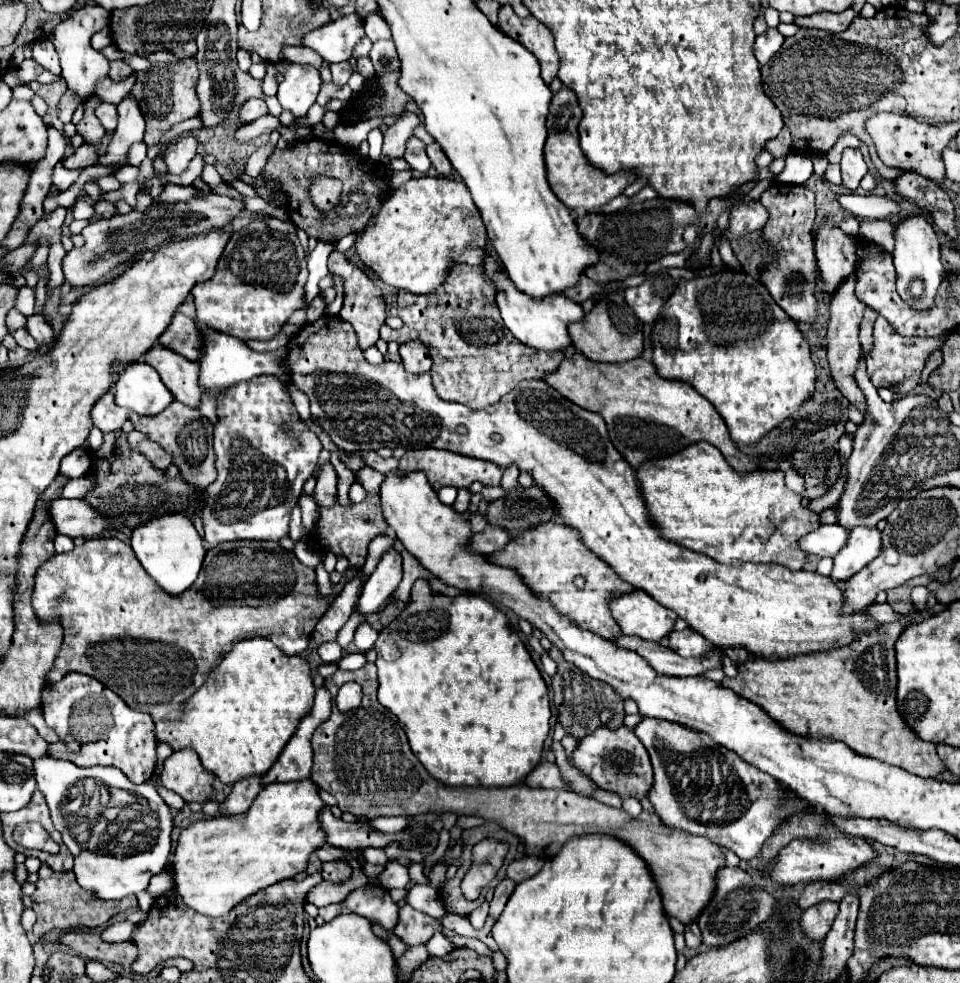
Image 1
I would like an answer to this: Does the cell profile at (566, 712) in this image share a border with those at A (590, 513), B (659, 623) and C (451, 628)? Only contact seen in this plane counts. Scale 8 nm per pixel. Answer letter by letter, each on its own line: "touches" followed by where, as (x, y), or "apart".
A: apart
B: apart
C: touches (549, 692)

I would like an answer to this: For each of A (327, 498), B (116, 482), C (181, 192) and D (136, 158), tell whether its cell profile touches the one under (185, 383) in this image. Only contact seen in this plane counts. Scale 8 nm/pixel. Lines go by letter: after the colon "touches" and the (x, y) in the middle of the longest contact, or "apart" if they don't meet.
A: apart
B: apart
C: apart
D: apart

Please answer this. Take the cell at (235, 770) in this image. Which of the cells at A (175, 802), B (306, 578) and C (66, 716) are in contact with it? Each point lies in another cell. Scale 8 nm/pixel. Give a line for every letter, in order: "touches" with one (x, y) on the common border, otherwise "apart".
A: apart
B: touches (220, 662)
C: touches (154, 731)

